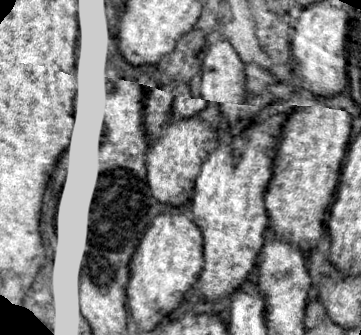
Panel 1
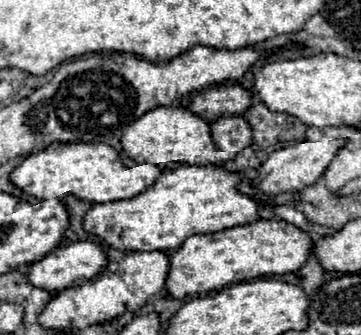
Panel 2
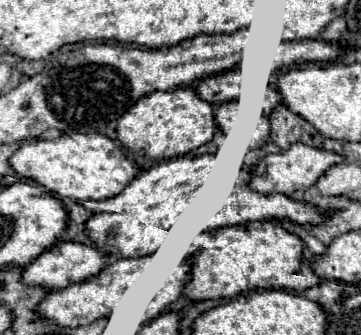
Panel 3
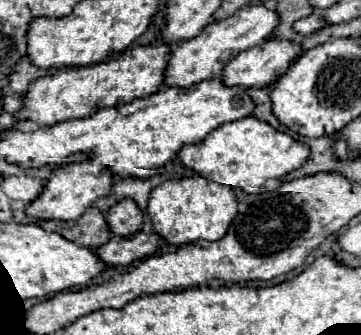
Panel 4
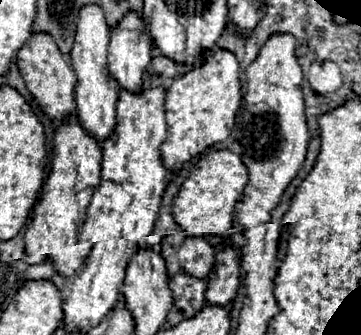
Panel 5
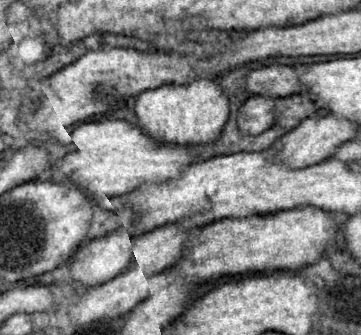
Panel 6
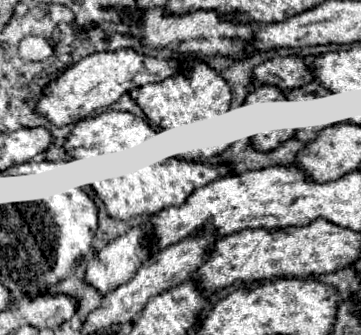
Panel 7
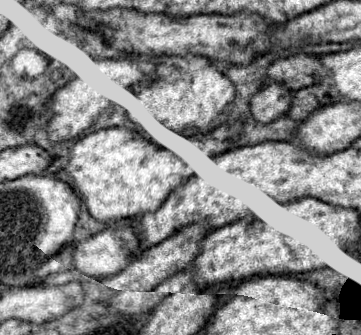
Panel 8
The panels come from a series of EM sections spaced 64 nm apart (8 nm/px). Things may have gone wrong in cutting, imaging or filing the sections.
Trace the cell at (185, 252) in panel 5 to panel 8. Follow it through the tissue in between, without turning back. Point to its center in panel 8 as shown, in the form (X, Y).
(274, 101)

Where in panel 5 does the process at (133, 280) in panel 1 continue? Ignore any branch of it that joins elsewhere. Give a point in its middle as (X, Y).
(200, 107)

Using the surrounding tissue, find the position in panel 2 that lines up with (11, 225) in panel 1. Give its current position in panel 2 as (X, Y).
(51, 39)

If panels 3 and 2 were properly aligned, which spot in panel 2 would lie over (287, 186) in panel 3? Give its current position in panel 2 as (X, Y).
(302, 177)

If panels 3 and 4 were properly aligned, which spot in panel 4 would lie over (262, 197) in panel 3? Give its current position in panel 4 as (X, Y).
(82, 145)

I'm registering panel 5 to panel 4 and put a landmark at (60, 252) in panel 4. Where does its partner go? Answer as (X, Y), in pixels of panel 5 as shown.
(193, 327)

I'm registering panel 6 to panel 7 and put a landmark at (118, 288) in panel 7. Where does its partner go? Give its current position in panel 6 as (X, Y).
(117, 277)

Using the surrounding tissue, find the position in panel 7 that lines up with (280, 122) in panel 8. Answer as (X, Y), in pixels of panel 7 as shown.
(289, 144)

